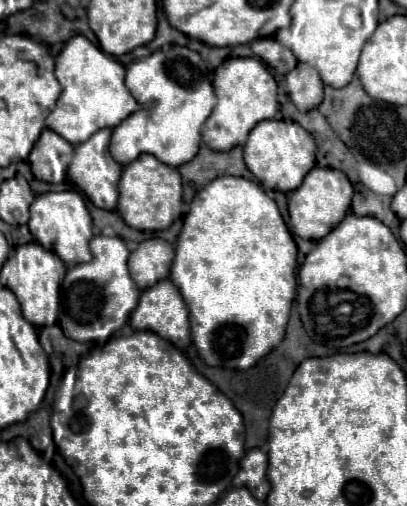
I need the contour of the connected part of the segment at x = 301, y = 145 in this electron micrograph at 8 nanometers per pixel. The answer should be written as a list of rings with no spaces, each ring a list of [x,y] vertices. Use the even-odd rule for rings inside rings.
[[[260,121],[248,135],[244,161],[266,189],[288,193],[294,191],[302,183],[304,175],[316,165],[316,143],[312,135],[294,121]]]

